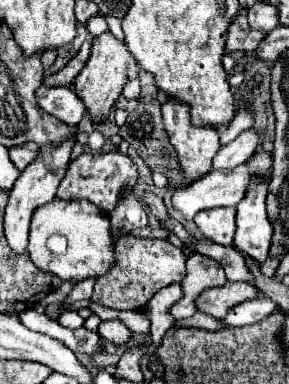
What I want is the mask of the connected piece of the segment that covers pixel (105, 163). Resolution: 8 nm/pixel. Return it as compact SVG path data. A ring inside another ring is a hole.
M121 150L107 152L107 154L85 152L69 164L69 170L59 184L57 198L63 198L63 200L81 200L83 198L83 200L89 200L91 204L95 204L101 212L111 214L115 210L123 190L125 188L133 190L137 186L137 182L139 182L139 172L129 154L125 154Z

